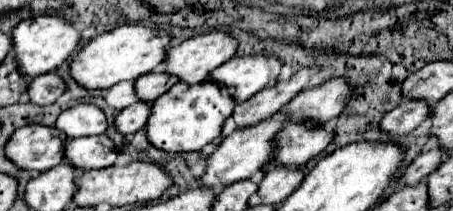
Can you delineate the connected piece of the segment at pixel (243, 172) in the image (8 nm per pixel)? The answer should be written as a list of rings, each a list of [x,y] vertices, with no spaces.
[[[278,112],[276,116],[270,116],[266,122],[260,122],[254,128],[246,128],[246,130],[236,128],[232,134],[224,136],[220,140],[218,148],[210,154],[206,170],[200,176],[200,184],[204,188],[218,190],[218,188],[230,186],[238,180],[246,180],[254,172],[262,170],[270,162],[270,154],[274,154],[274,134],[284,126],[284,122],[288,122],[288,116],[284,112]]]

